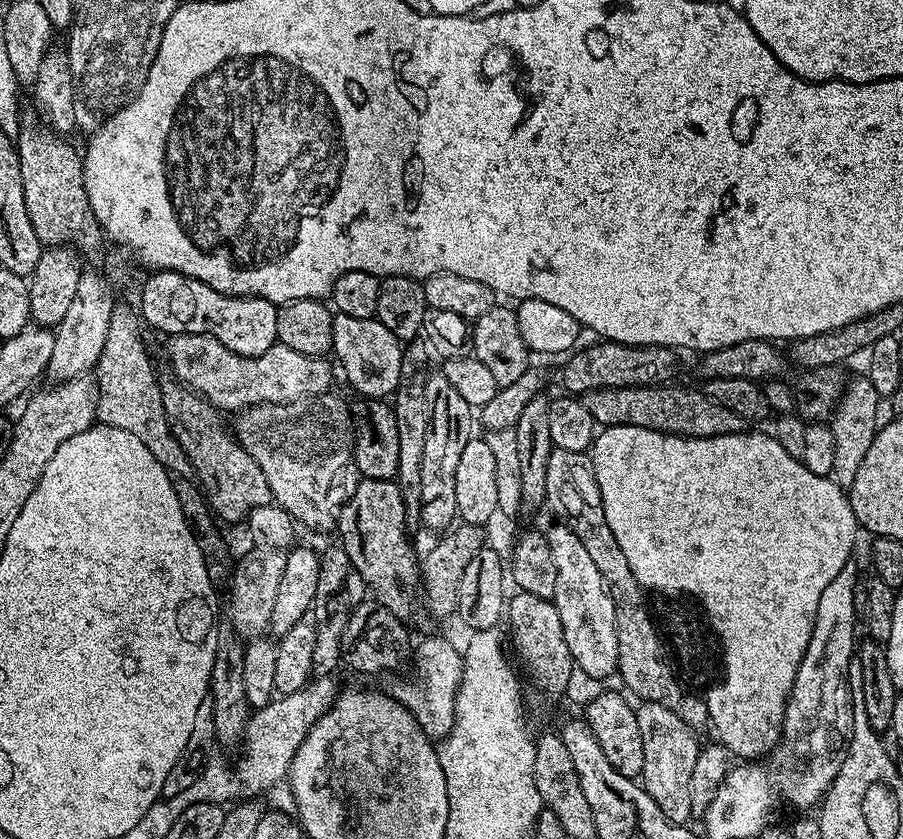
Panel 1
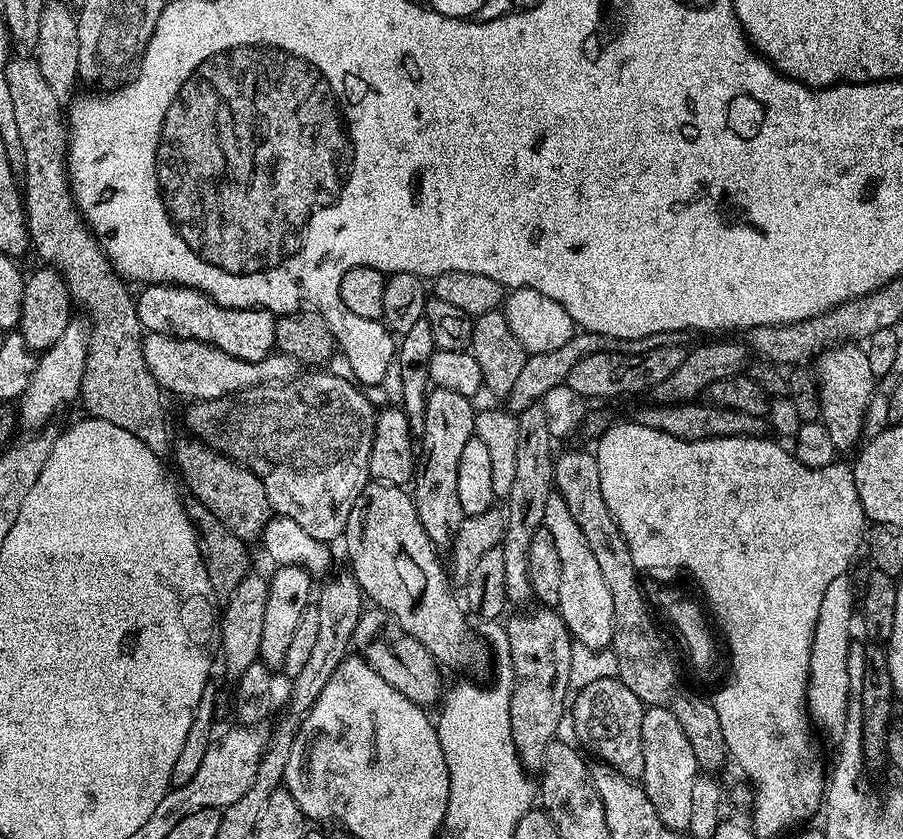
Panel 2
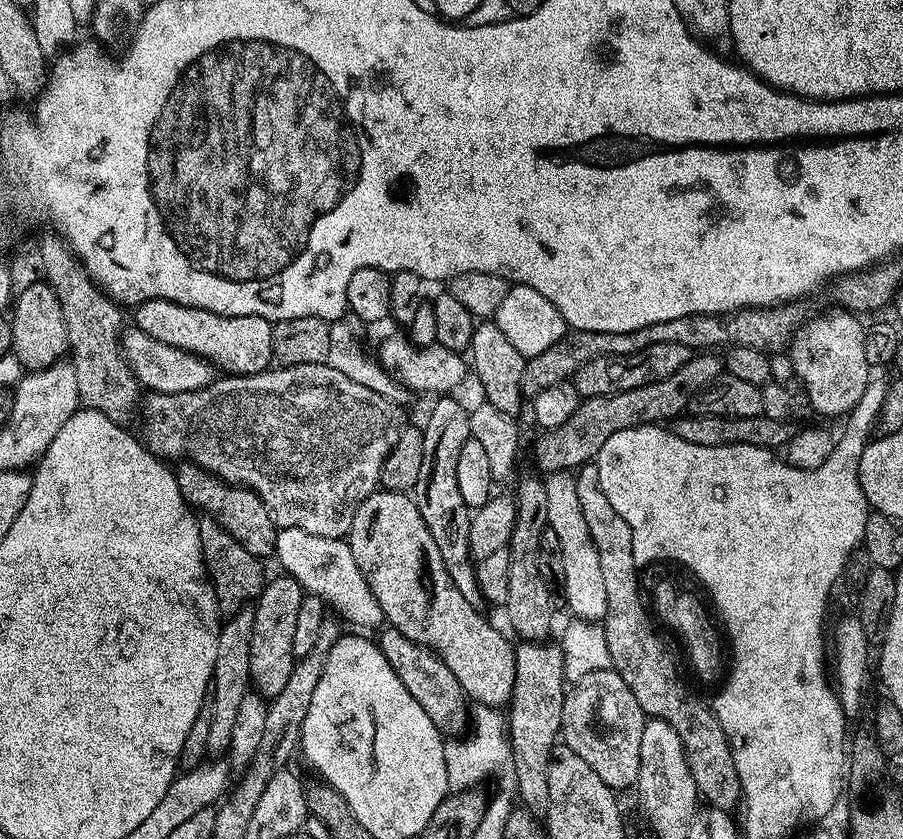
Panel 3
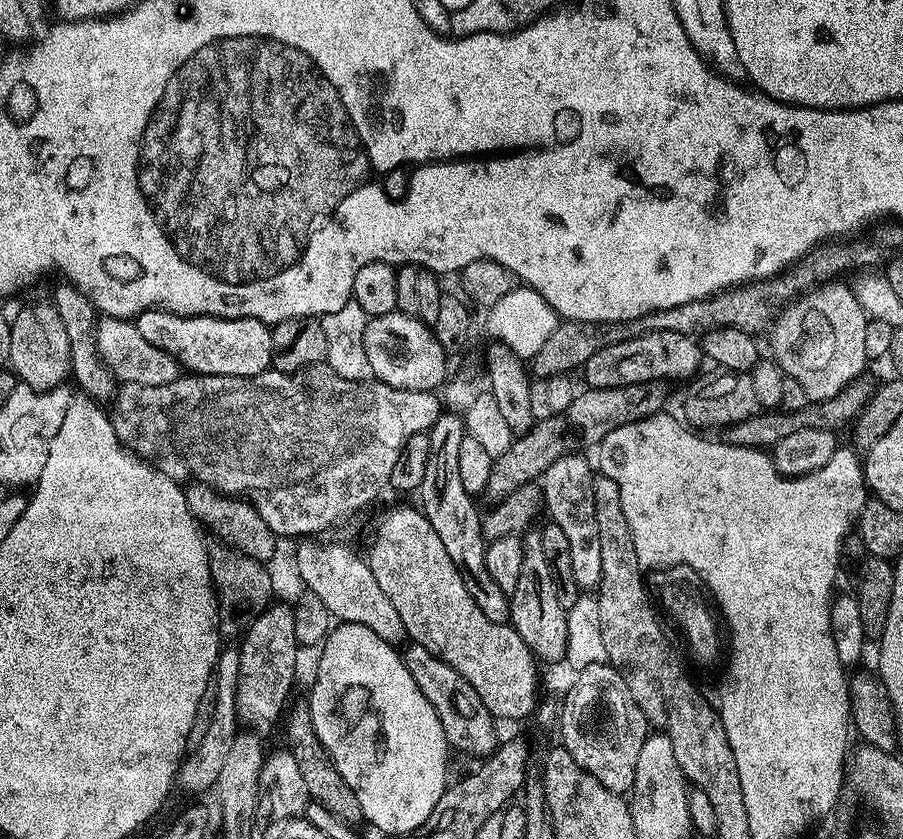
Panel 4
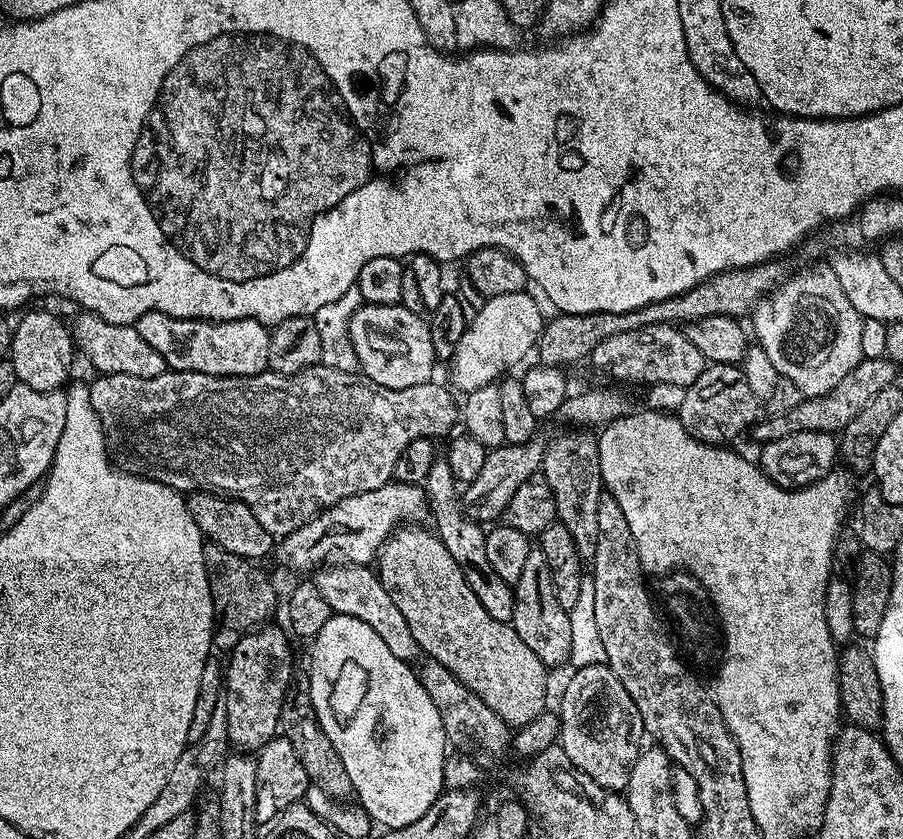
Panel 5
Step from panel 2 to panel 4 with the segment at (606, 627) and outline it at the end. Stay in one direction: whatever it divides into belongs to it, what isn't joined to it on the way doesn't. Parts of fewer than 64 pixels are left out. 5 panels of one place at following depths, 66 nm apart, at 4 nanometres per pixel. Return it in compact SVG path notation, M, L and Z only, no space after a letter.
M584 454L563 456L550 466L542 477L542 504L547 519L566 534L570 542L570 570L574 570L577 589L599 589L602 578L602 542L596 540L596 503L592 497L594 468L588 465L589 457Z

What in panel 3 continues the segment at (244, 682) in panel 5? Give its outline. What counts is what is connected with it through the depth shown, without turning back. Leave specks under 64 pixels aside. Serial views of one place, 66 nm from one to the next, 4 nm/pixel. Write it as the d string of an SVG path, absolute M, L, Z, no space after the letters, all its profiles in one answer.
M279 574L267 581L254 601L254 630L250 638L250 684L265 698L282 694L293 666L298 663L294 650L294 625L298 606L302 606L305 591L293 576Z

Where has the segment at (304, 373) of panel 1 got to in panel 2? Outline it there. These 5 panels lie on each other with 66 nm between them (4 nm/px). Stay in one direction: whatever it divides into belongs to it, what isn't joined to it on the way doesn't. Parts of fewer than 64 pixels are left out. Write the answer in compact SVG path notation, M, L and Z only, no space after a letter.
M157 332L143 337L142 354L150 374L159 382L165 393L185 396L185 401L217 400L223 396L233 396L247 388L259 384L274 384L296 379L298 365L289 356L273 354L258 362L246 362L210 346L206 342L187 340L177 336L167 336Z

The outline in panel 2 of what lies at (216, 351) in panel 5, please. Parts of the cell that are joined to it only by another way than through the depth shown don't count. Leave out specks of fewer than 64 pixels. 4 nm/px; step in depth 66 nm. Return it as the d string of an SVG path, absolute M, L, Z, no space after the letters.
M149 284L141 296L135 297L138 322L145 333L157 332L187 340L206 342L226 354L246 362L258 362L273 355L276 346L277 317L264 308L227 308L216 304L209 296L203 296L197 288L181 288L179 284Z

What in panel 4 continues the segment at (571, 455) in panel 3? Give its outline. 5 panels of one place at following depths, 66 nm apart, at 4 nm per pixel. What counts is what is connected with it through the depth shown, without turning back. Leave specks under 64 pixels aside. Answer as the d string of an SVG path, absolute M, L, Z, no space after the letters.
M651 380L648 384L631 384L617 388L585 387L583 390L577 391L570 406L566 406L566 410L562 410L562 414L558 414L554 418L535 421L530 432L525 432L519 438L513 439L510 450L506 450L506 454L502 454L492 462L486 496L489 496L492 502L499 502L514 490L539 481L546 469L554 466L554 462L558 462L563 456L584 454L589 451L587 448L595 449L606 438L606 434L610 434L610 430L618 430L618 426L630 426L630 422L642 422L642 418L657 416L666 408L664 388L665 385L661 381Z

